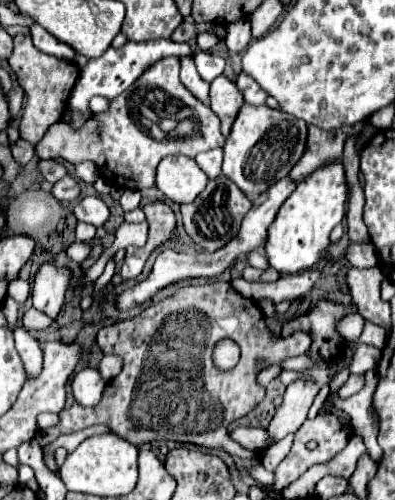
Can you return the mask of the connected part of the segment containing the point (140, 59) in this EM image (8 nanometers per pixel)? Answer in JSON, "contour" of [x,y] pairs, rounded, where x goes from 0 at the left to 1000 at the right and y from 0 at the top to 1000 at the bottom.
{"contour":[[[392,78],[392,82],[357,82],[357,86],[327,82],[306,98],[276,94],[256,114],[225,118],[225,126],[205,138],[205,150],[200,150],[200,158],[195,158],[195,166],[180,182],[175,210],[195,222],[210,222],[215,230],[230,230],[220,222],[225,222],[225,198],[235,190],[261,190],[271,198],[286,198],[286,194],[306,190],[322,174],[332,174],[352,158],[352,150],[377,130],[387,130],[397,118],[418,118],[418,114],[433,114],[433,110],[489,114],[489,98],[478,94],[478,86],[448,86],[448,82],[433,82],[433,78]]]}

